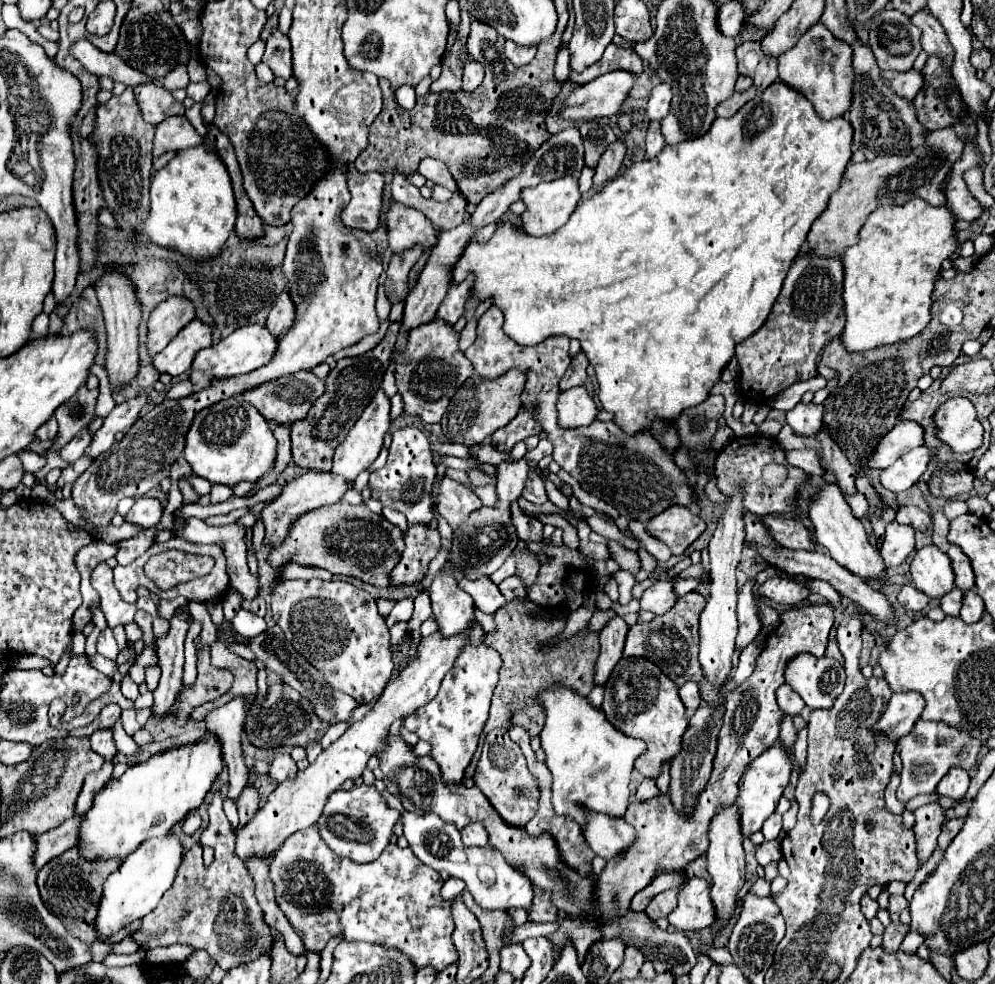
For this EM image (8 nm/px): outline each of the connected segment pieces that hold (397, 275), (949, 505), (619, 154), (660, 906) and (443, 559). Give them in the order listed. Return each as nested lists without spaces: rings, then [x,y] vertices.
[[[418,245],[406,249],[402,255],[392,255],[384,285],[408,285],[408,273],[412,265],[420,259],[420,255],[422,255],[422,249]]]
[[[948,499],[944,503],[944,513],[946,517],[952,521],[954,517],[962,515],[962,513],[968,513],[968,507],[966,507],[966,501],[964,499]]]
[[[618,137],[616,143],[612,143],[600,157],[598,161],[598,167],[596,167],[596,175],[594,175],[594,189],[600,189],[604,183],[608,183],[608,179],[614,179],[620,165],[622,165],[622,159],[624,159],[624,153],[626,153],[626,145],[624,145],[624,139]]]
[[[674,887],[674,889],[666,889],[662,893],[658,893],[654,897],[654,901],[650,901],[650,905],[646,907],[646,915],[650,919],[658,919],[658,917],[668,917],[670,911],[676,907],[678,903],[678,891],[680,887]]]
[[[442,547],[440,549],[436,557],[430,562],[428,575],[432,575],[432,573],[438,573],[443,568],[448,560],[448,555],[450,555],[450,551],[452,550],[449,548]]]

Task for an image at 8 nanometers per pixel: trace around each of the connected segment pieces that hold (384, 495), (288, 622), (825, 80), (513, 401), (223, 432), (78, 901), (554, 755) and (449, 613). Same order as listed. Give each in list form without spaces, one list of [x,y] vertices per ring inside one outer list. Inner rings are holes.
[[[402,427],[392,433],[392,445],[388,447],[388,461],[382,469],[370,473],[372,499],[382,501],[382,505],[402,511],[408,517],[408,523],[430,523],[430,489],[436,477],[436,463],[426,435],[416,427]]]
[[[292,579],[276,585],[270,607],[274,621],[280,625],[290,645],[320,669],[332,687],[364,703],[372,703],[380,697],[392,677],[394,661],[388,649],[390,631],[378,615],[376,601],[370,593],[352,583],[340,583],[338,579]]]
[[[822,23],[810,27],[798,41],[796,47],[778,55],[778,73],[780,81],[804,95],[816,109],[822,119],[844,117],[852,105],[852,85],[854,85],[854,67],[852,67],[852,47],[836,39]]]
[[[518,369],[506,371],[506,375],[500,375],[498,379],[482,379],[482,377],[470,377],[450,399],[450,405],[442,417],[442,433],[444,439],[450,443],[460,445],[474,445],[482,443],[486,437],[490,437],[496,429],[508,425],[516,413],[522,407],[520,395],[524,391],[526,375]]]
[[[230,397],[214,405],[204,407],[196,413],[188,433],[184,459],[192,467],[192,473],[208,479],[210,483],[222,483],[234,487],[240,481],[258,481],[268,469],[272,469],[272,459],[276,457],[276,439],[262,415],[244,403],[240,397]]]
[[[72,847],[40,869],[38,881],[36,881],[40,889],[40,897],[44,905],[56,917],[60,917],[60,921],[64,923],[64,927],[72,937],[78,937],[88,945],[94,941],[106,941],[106,939],[100,939],[100,935],[94,935],[96,931],[92,931],[92,919],[96,919],[96,903],[100,899],[104,879],[112,871],[116,871],[120,863],[122,863],[120,859],[108,859],[108,863],[84,863],[84,859],[76,855],[76,847]]]
[[[556,687],[556,691],[544,691],[544,695],[540,695],[540,701],[544,703],[544,709],[546,709],[546,725],[544,725],[544,731],[540,733],[542,737],[542,749],[546,751],[546,765],[548,769],[552,771],[552,777],[554,777],[554,783],[552,783],[552,803],[554,803],[554,809],[558,815],[568,815],[574,823],[578,823],[580,827],[586,825],[586,813],[584,809],[588,811],[596,811],[596,813],[606,813],[610,817],[622,817],[626,813],[626,807],[630,803],[630,779],[632,779],[632,769],[634,769],[634,761],[646,751],[646,743],[640,741],[640,739],[634,739],[634,737],[626,737],[626,735],[620,735],[620,731],[616,731],[606,719],[604,719],[604,713],[600,709],[594,709],[588,705],[586,697],[580,697],[580,695],[572,695],[572,689],[568,687]]]
[[[452,573],[438,575],[430,585],[432,617],[438,623],[442,637],[466,635],[474,625],[474,603],[472,597],[458,587]]]

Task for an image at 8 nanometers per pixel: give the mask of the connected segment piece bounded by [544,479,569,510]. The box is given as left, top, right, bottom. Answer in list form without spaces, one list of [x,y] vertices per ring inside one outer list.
[[[544,479],[544,483],[548,499],[562,510],[567,510],[569,507],[568,498],[557,489],[557,487],[554,485],[554,483],[551,480]]]

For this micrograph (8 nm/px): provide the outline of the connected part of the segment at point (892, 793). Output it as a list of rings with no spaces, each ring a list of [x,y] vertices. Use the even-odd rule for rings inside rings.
[[[893,774],[885,791],[885,805],[888,811],[894,814],[902,814],[905,805],[898,801],[896,790],[900,784],[900,775]]]

